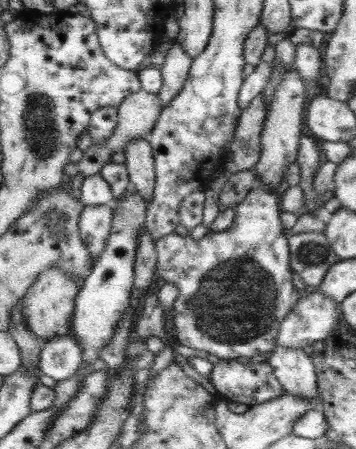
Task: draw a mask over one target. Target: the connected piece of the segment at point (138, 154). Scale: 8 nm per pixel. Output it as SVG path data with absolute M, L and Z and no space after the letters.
M148 137L130 139L124 147L131 185L146 199L146 208L155 194L155 156L152 155L152 144Z

